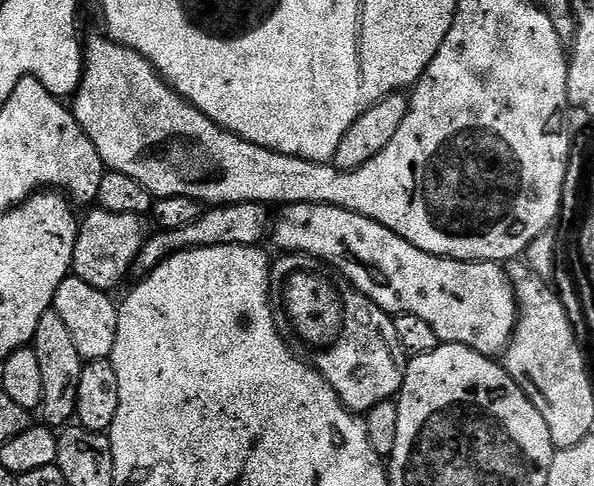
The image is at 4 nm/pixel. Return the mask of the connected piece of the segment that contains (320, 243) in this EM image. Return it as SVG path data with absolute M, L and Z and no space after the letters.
M285 204L279 209L280 212L271 217L270 220L270 240L273 240L284 254L295 254L298 256L311 256L312 259L320 261L321 264L339 272L356 291L361 292L366 298L370 298L379 306L383 312L401 316L402 314L414 314L422 318L422 322L430 322L434 329L434 334L438 334L440 341L446 344L457 344L466 346L483 356L499 357L504 349L512 341L512 332L516 328L516 296L512 293L512 285L508 282L505 269L496 262L473 262L470 260L449 260L446 256L435 256L429 252L418 250L410 242L406 242L398 234L394 234L386 226L366 218L362 214L354 214L345 208L330 206L329 204Z

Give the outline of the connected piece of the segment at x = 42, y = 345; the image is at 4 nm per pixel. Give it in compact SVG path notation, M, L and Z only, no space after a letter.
M55 310L42 314L42 322L38 322L36 337L31 342L38 354L38 370L42 370L42 402L38 409L45 425L53 430L63 429L73 423L76 415L76 399L78 398L78 382L82 378L82 370L86 361L78 354L74 346L74 338L70 338L70 330L58 318Z

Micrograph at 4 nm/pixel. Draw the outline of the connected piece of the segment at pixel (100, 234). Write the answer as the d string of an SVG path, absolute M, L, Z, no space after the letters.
M99 206L93 207L88 217L79 221L80 233L76 236L72 272L82 282L90 282L98 290L111 293L133 271L138 254L146 239L145 217L134 214L114 214Z

